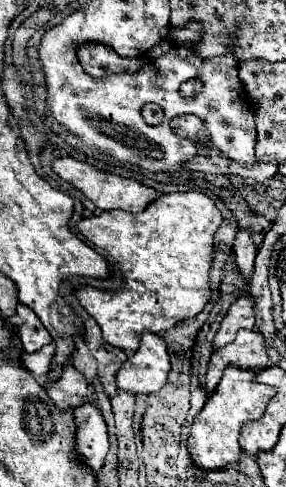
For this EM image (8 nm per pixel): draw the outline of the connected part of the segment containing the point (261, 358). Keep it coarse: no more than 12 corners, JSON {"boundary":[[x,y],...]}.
{"boundary":[[238,331],[214,351],[206,391],[212,393],[228,365],[268,367],[258,331]]}

